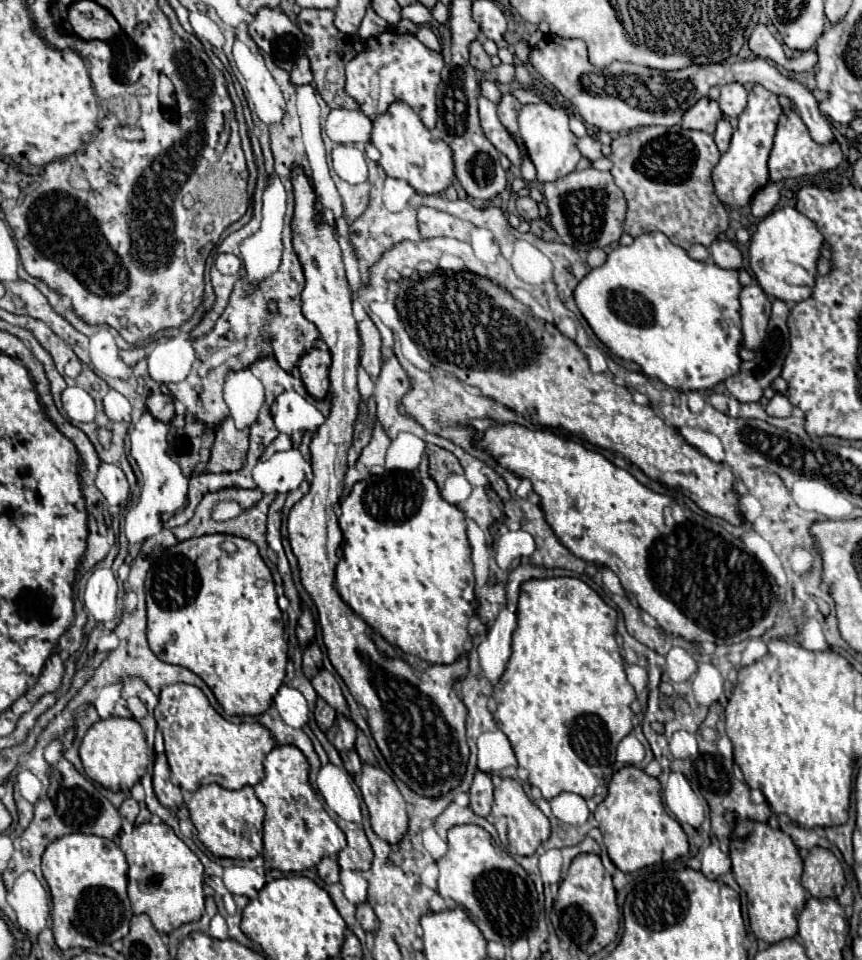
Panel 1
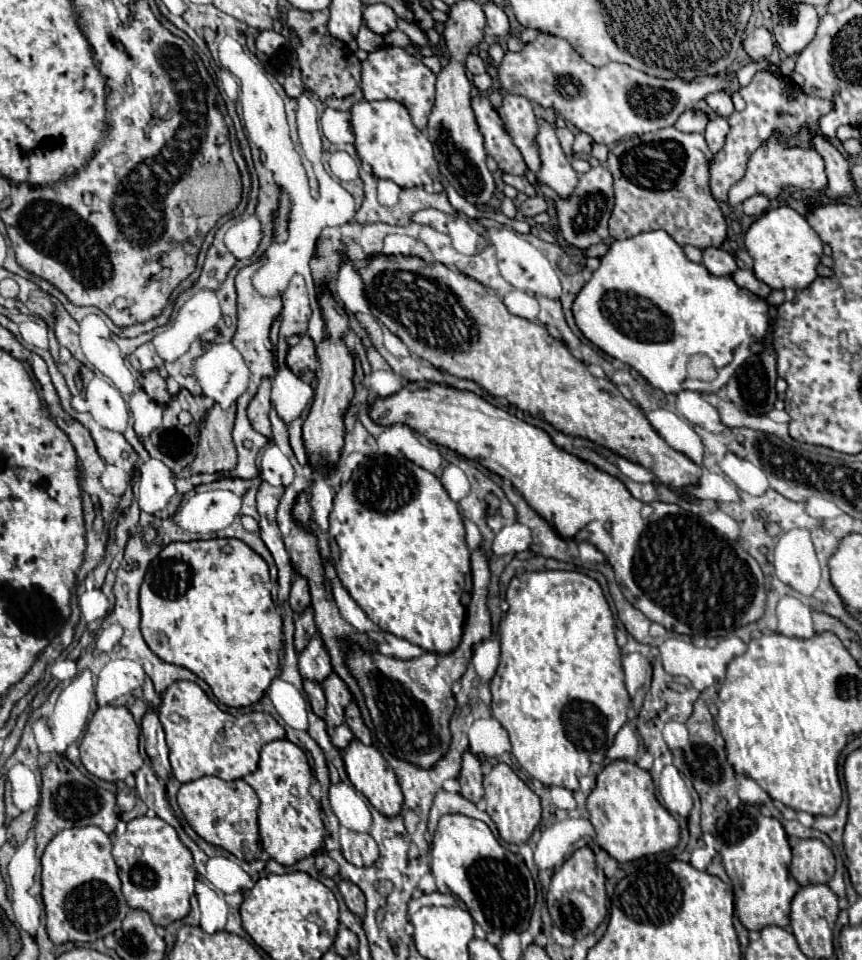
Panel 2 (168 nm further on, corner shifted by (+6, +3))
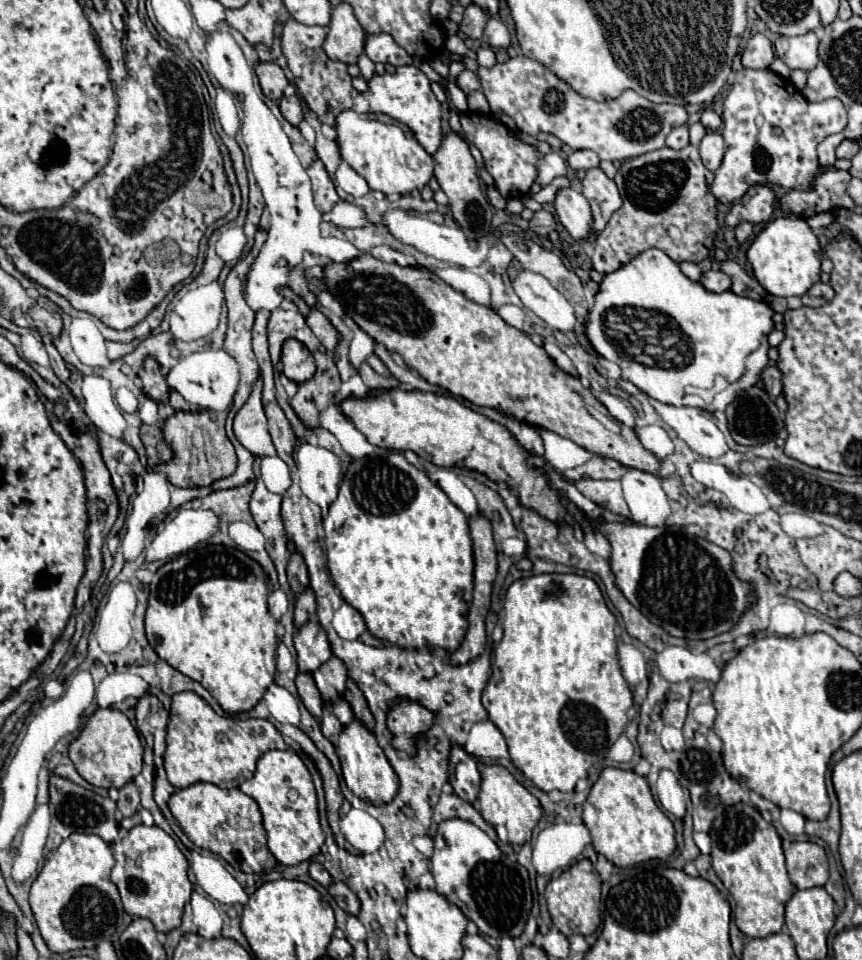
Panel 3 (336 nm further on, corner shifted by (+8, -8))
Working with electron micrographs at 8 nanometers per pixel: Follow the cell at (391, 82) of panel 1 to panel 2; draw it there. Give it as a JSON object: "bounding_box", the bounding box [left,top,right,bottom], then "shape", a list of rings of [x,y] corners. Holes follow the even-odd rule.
{"bounding_box":[361,46,435,130],"shape":[[[383,46],[367,56],[363,62],[363,72],[361,72],[361,90],[365,94],[365,100],[397,100],[401,102],[409,114],[413,124],[419,130],[427,128],[427,120],[435,102],[435,74],[421,64],[419,58],[407,54],[403,48],[397,46]]]}

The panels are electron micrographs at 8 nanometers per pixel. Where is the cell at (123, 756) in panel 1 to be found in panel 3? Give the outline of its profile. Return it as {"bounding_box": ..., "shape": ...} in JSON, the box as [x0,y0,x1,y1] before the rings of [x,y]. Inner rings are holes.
{"bounding_box":[69,709,143,789],"shape":[[[97,709],[81,735],[69,745],[69,757],[77,769],[77,773],[95,787],[117,787],[121,789],[125,783],[133,781],[141,773],[141,757],[143,747],[139,735],[131,721],[117,709]]]}

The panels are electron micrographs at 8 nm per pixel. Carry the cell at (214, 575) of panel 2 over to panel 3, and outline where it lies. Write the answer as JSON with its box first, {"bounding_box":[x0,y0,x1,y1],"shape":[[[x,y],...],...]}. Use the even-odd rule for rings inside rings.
{"bounding_box":[145,545,277,715],"shape":[[[207,545],[167,561],[157,569],[149,585],[145,613],[147,641],[155,653],[173,669],[201,683],[229,715],[251,711],[275,679],[277,661],[277,621],[267,609],[267,581],[263,567],[241,549]]]}

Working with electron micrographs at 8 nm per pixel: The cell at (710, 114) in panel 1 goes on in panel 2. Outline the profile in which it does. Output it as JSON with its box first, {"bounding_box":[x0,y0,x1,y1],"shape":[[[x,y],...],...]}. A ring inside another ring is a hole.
{"bounding_box":[675,110,709,132],"shape":[[[689,110],[677,118],[675,128],[681,132],[703,132],[707,122],[709,122],[707,114],[703,114],[701,110]]]}

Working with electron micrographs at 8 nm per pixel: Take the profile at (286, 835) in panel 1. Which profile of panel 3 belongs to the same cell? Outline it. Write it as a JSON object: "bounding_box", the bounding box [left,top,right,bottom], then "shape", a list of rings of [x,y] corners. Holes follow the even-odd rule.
{"bounding_box":[239,749,325,865],"shape":[[[275,749],[263,753],[257,761],[255,775],[247,779],[239,789],[257,801],[263,815],[269,851],[281,865],[299,865],[321,851],[325,837],[319,825],[315,787],[311,781],[311,773],[295,751]]]}

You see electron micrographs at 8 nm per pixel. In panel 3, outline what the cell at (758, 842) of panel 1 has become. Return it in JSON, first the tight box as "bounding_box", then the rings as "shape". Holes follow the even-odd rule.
{"bounding_box":[711,805,795,937],"shape":[[[737,805],[719,815],[711,827],[713,851],[711,863],[717,877],[735,899],[735,925],[747,937],[767,937],[779,933],[785,925],[785,905],[795,887],[785,869],[781,839],[751,805]]]}

